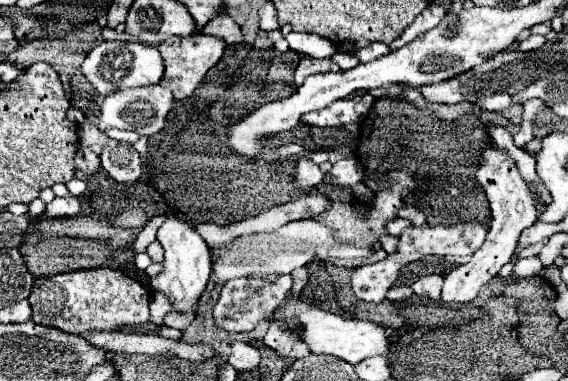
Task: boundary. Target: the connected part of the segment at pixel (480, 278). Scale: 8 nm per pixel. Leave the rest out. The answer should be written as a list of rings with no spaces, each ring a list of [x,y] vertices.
[[[490,144],[490,146],[484,148],[482,160],[478,164],[476,180],[484,188],[484,192],[488,196],[488,202],[490,202],[490,212],[492,212],[490,230],[488,230],[486,242],[482,244],[480,250],[474,252],[472,260],[468,264],[464,264],[464,266],[454,268],[452,272],[448,272],[444,276],[442,302],[456,302],[456,304],[472,302],[478,296],[480,288],[490,278],[494,278],[504,264],[510,262],[522,230],[528,228],[528,226],[532,226],[536,222],[536,218],[538,218],[538,212],[534,210],[534,200],[530,198],[528,186],[522,180],[518,168],[516,168],[516,162],[508,154],[504,154],[502,150],[498,150],[494,144]]]

